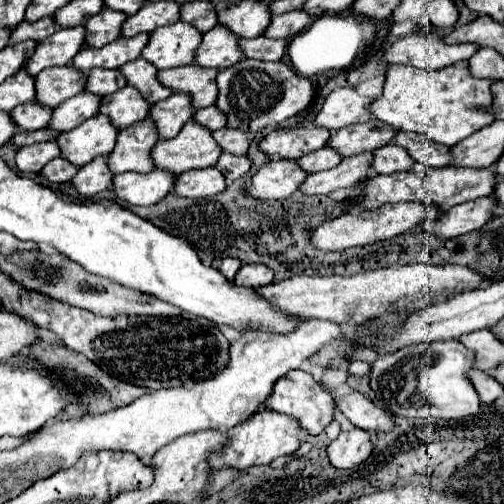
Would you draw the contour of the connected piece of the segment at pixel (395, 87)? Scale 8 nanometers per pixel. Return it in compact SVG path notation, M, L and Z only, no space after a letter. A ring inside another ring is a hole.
M468 61L438 71L426 71L412 65L390 65L386 71L384 93L372 103L370 111L372 117L398 127L400 131L424 133L436 143L454 147L494 121L494 115L486 111L492 105L492 83L492 79L472 77Z

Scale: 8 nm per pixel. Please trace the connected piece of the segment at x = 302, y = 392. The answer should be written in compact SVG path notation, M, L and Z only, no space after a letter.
M294 369L290 373L286 373L282 379L278 379L270 397L264 401L264 405L270 411L278 411L278 413L284 413L284 415L296 419L298 425L304 431L308 431L310 435L318 435L334 419L334 399L332 399L332 395L326 389L322 389L312 379L312 375L308 375L300 369Z

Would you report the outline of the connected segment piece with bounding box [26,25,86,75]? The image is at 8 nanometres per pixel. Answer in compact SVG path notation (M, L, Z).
M84 25L60 29L56 31L56 35L50 35L48 39L38 43L34 55L26 63L26 71L30 75L38 75L46 67L68 65L72 63L74 55L84 47L84 43L86 43Z

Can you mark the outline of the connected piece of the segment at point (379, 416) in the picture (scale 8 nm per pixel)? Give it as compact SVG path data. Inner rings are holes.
M352 391L344 397L338 397L336 407L350 419L352 425L366 429L370 433L390 431L394 427L392 415L388 411L384 411L384 407L372 403L368 397L364 397L358 391Z

